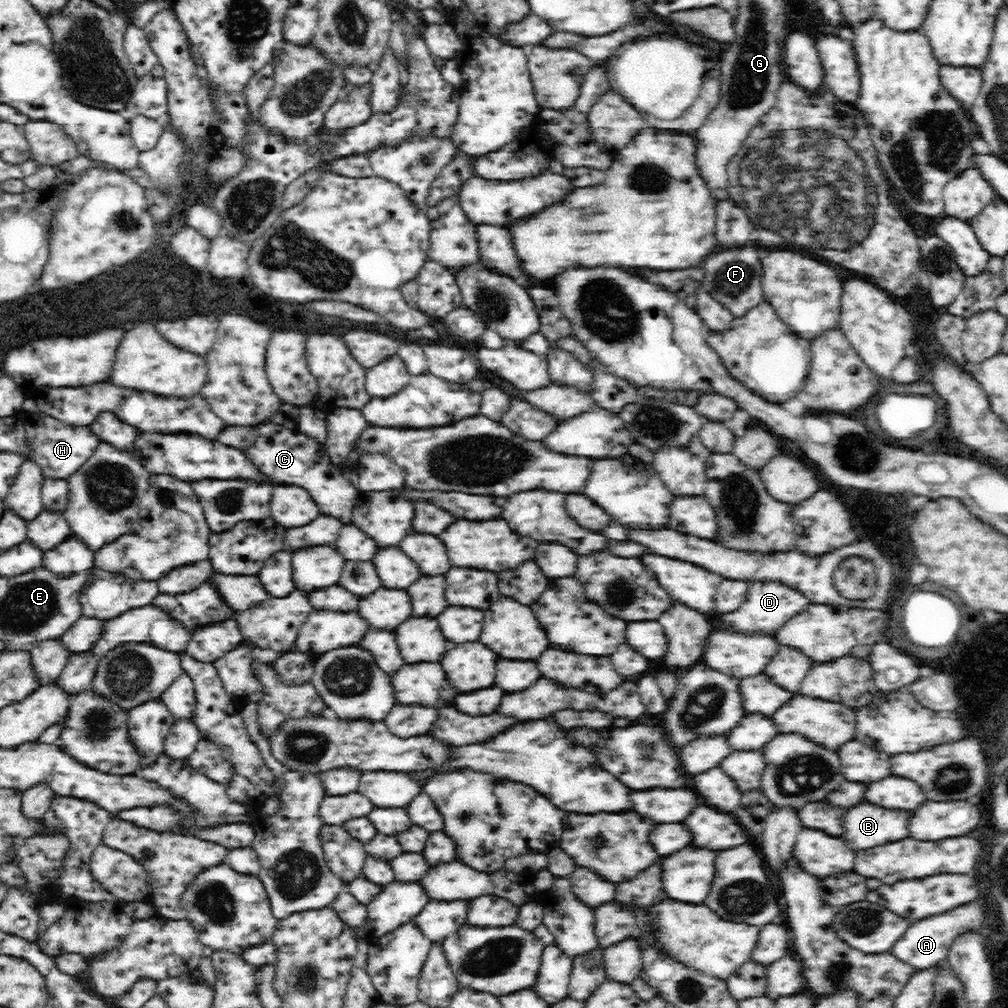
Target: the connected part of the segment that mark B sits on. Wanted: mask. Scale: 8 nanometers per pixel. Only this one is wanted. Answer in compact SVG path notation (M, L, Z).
M858 804L844 818L844 840L855 851L868 850L910 837L912 810L880 808L877 804Z

